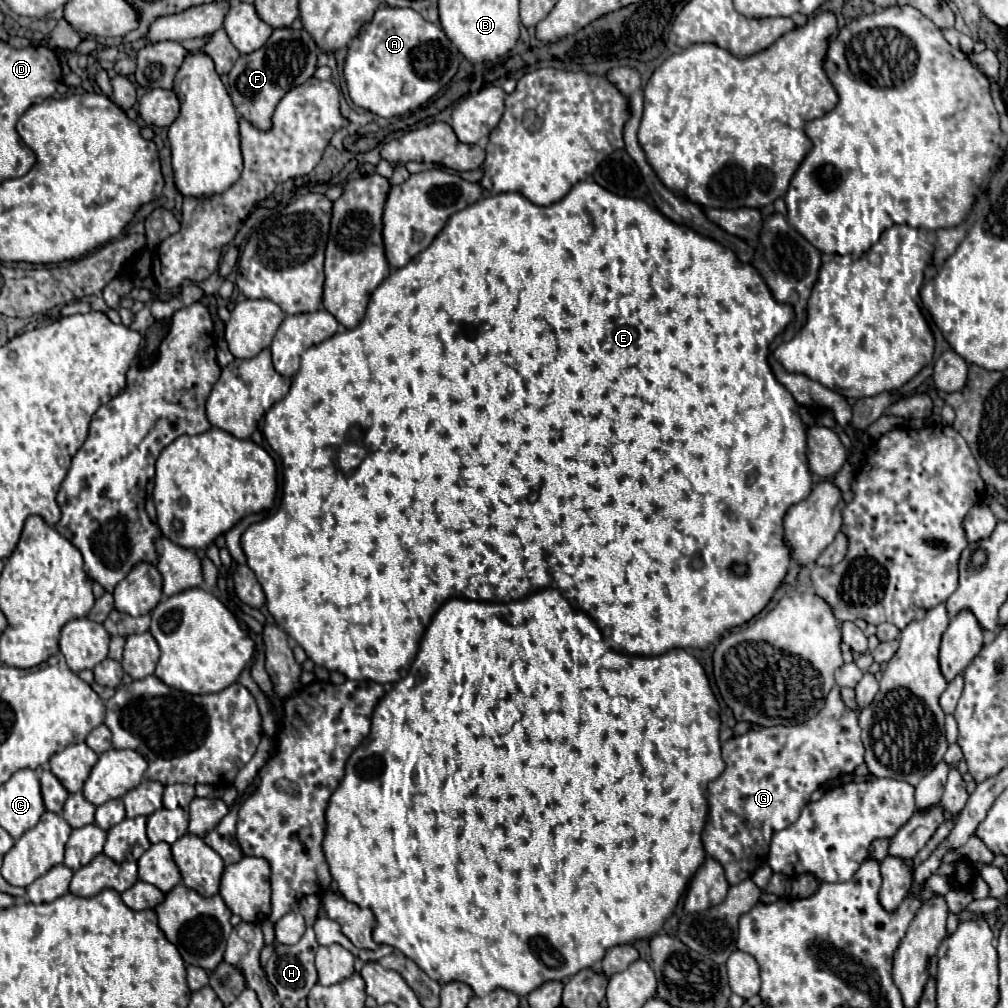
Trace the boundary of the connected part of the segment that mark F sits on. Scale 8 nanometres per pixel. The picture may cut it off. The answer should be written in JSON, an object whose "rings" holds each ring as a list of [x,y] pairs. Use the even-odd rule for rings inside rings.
{"rings":[[[304,28],[274,30],[268,42],[260,50],[240,56],[228,74],[228,82],[230,82],[228,92],[232,96],[236,112],[242,118],[248,118],[256,128],[268,130],[272,112],[276,104],[280,102],[280,98],[288,90],[304,84],[310,76],[314,76],[316,66],[318,66],[318,52],[320,52],[318,44]]]}

